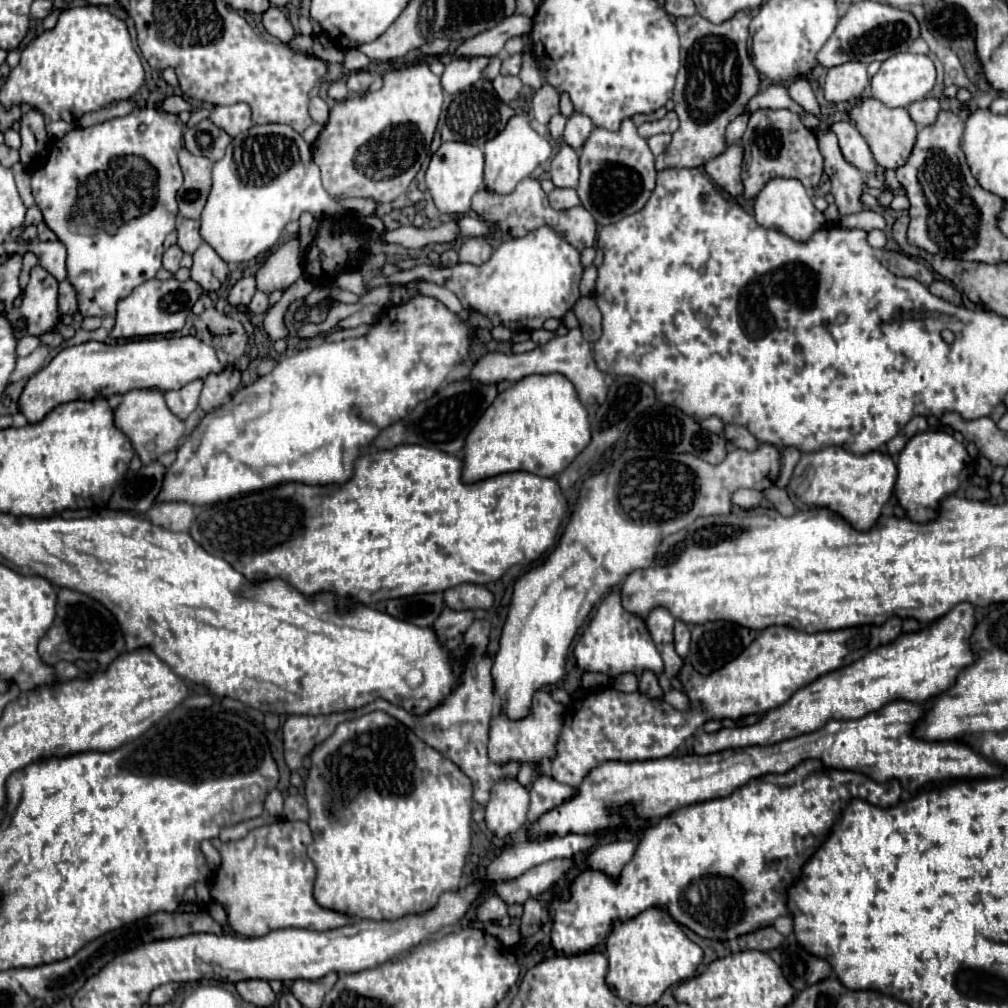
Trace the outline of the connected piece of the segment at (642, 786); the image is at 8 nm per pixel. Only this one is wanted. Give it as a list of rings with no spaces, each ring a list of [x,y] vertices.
[[[893,701],[875,713],[867,713],[861,719],[851,721],[829,721],[819,731],[799,735],[767,747],[745,747],[727,749],[713,755],[683,755],[683,757],[663,757],[657,761],[607,761],[593,769],[583,783],[577,787],[577,795],[565,801],[561,807],[545,813],[531,825],[535,839],[547,835],[567,835],[567,833],[595,833],[611,831],[623,825],[619,807],[633,805],[639,817],[661,819],[669,813],[703,803],[709,799],[719,799],[731,795],[737,787],[747,781],[767,775],[767,773],[787,773],[805,759],[819,759],[827,769],[845,769],[871,777],[873,781],[909,781],[911,789],[937,779],[955,777],[991,777],[993,765],[971,751],[967,745],[945,741],[929,743],[913,737],[917,721],[923,717],[919,705],[907,701]]]

